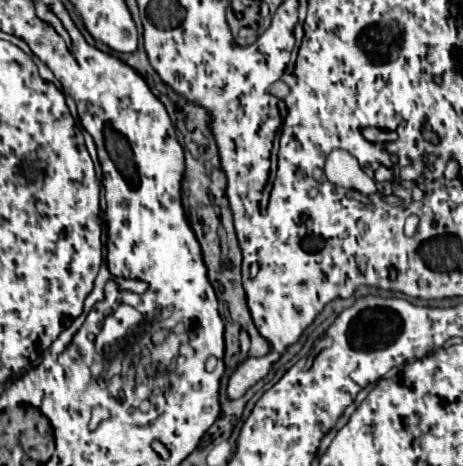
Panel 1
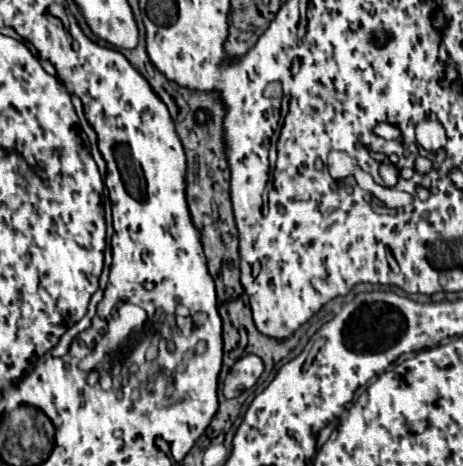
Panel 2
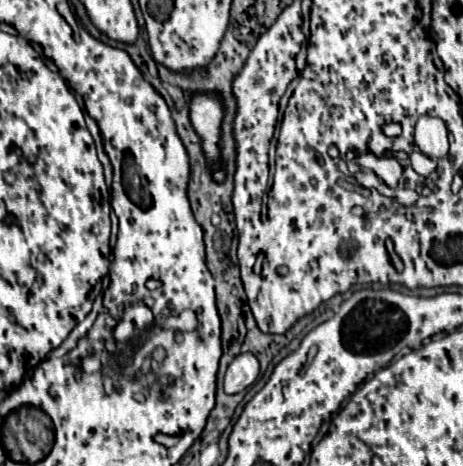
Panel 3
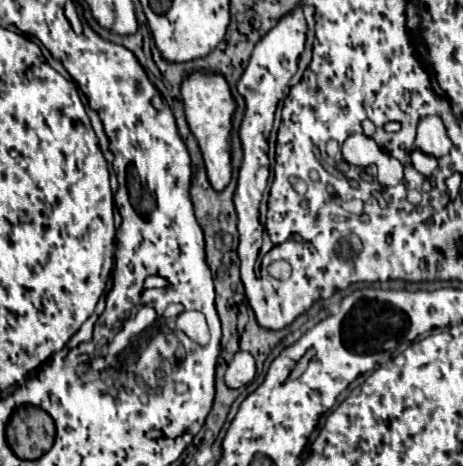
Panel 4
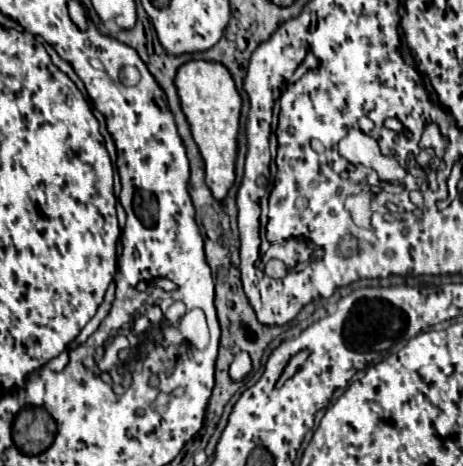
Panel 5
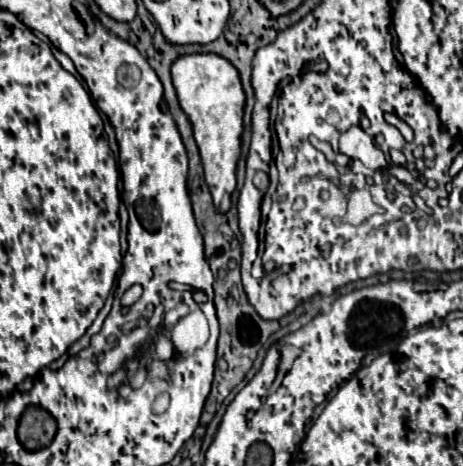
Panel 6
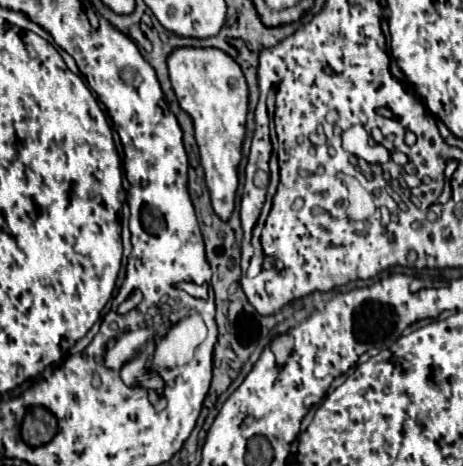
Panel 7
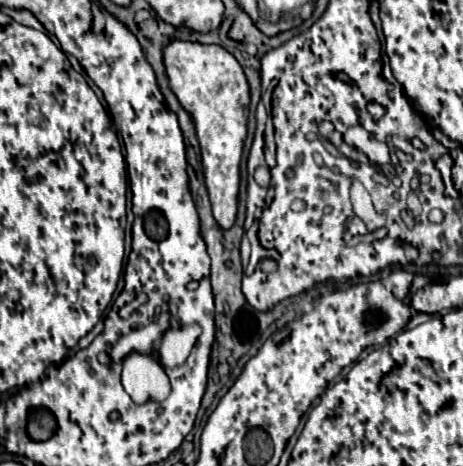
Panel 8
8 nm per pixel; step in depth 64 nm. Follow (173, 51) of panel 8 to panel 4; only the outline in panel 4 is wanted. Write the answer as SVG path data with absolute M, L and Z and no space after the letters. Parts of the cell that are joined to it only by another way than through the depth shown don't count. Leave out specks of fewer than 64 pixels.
M202 72L190 74L182 82L182 100L184 100L184 110L186 110L186 120L196 136L206 170L208 170L208 180L216 190L222 190L232 176L232 166L230 166L230 120L234 114L234 100L230 94L230 88L222 76L208 76Z

